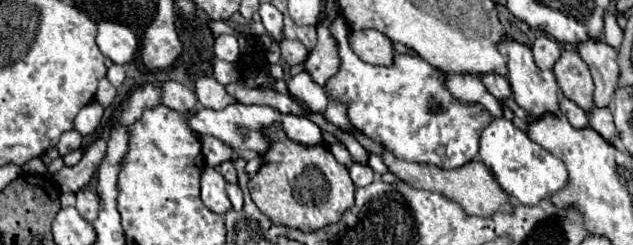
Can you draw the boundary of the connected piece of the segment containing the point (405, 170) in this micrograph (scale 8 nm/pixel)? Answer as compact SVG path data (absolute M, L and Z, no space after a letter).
M382 147L382 161L398 179L402 179L418 189L442 193L444 197L460 203L470 215L488 217L488 215L494 215L496 211L510 211L512 209L506 193L500 189L500 185L496 185L496 179L492 177L492 173L488 171L488 167L482 161L472 159L472 161L464 163L460 169L440 169L438 165L420 165L414 161L398 159L394 153L388 153L388 149L384 149L384 147Z

